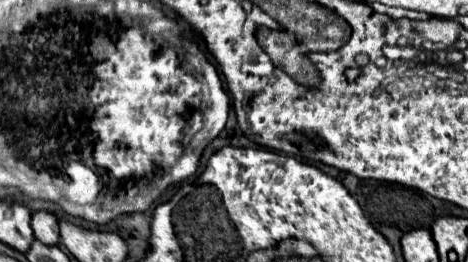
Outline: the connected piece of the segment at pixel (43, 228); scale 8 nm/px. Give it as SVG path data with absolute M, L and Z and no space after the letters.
M35 212L31 218L31 228L35 232L35 238L39 238L43 244L53 246L59 244L59 222L57 216L51 212Z

